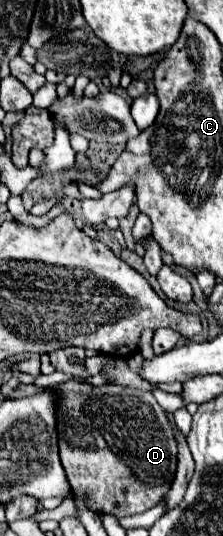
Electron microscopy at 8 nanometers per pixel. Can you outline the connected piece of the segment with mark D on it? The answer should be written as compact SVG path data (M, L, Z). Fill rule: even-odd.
M67 381L59 385L61 401L57 409L57 429L59 429L59 455L71 485L73 497L83 499L87 509L99 515L137 515L155 507L175 479L177 469L177 443L173 437L171 423L165 417L165 411L155 403L155 397L149 391L101 385L91 387L87 383Z

